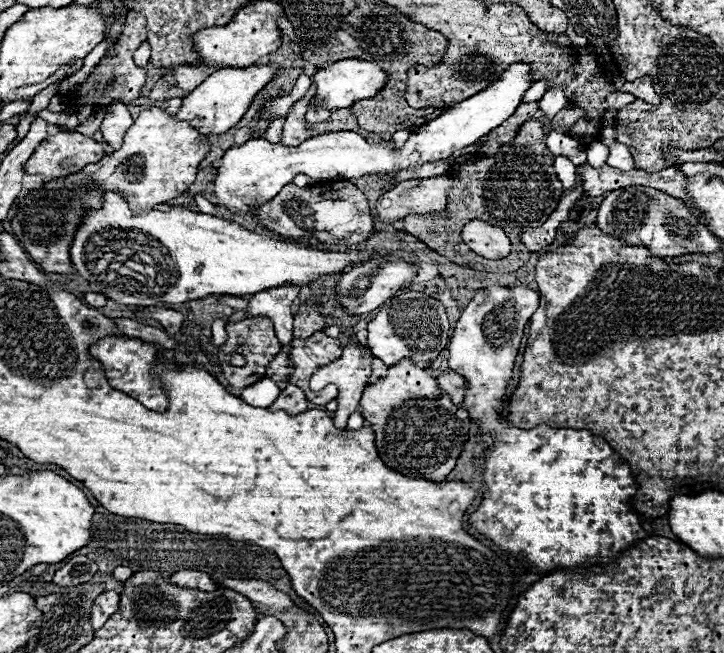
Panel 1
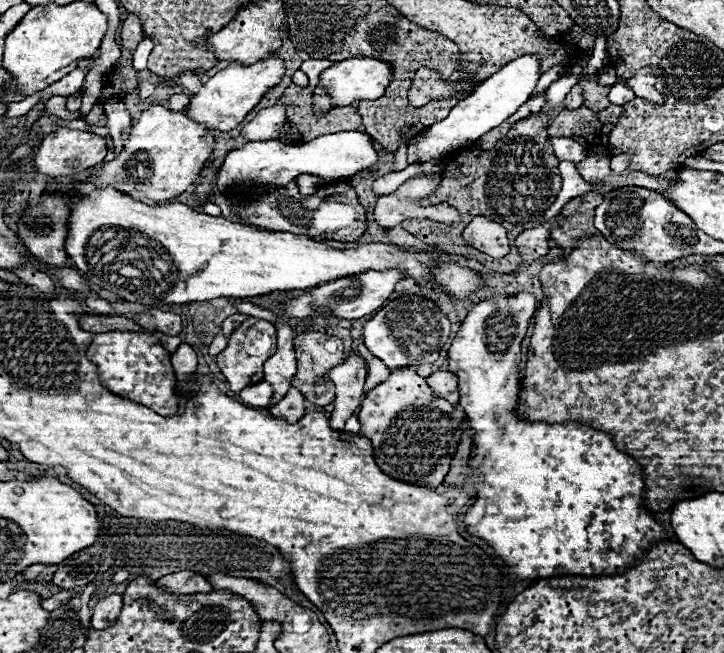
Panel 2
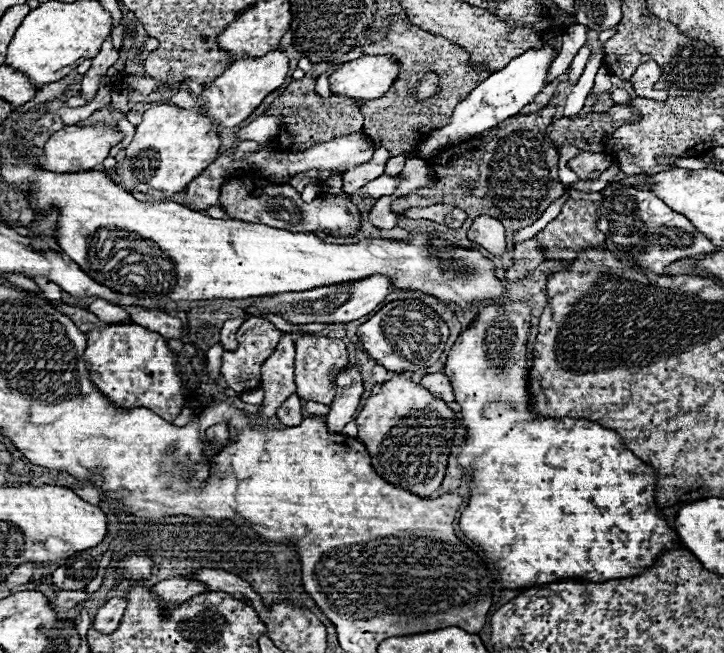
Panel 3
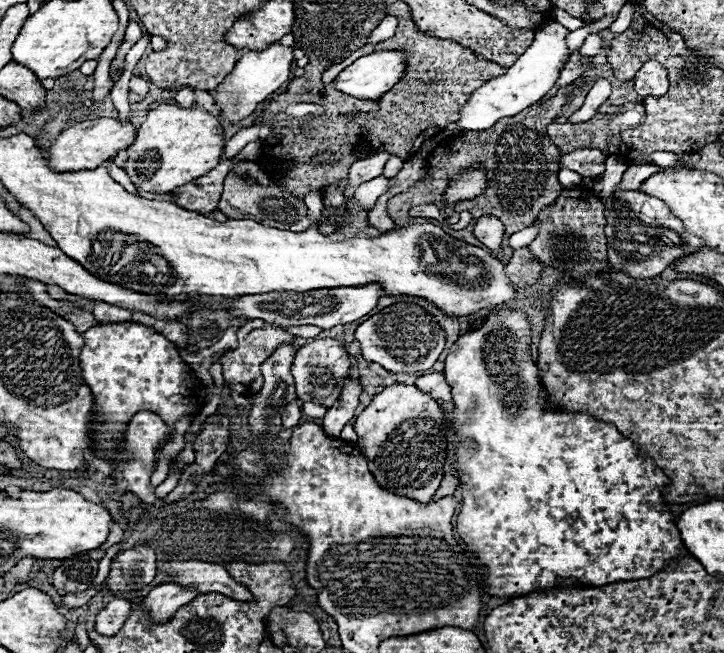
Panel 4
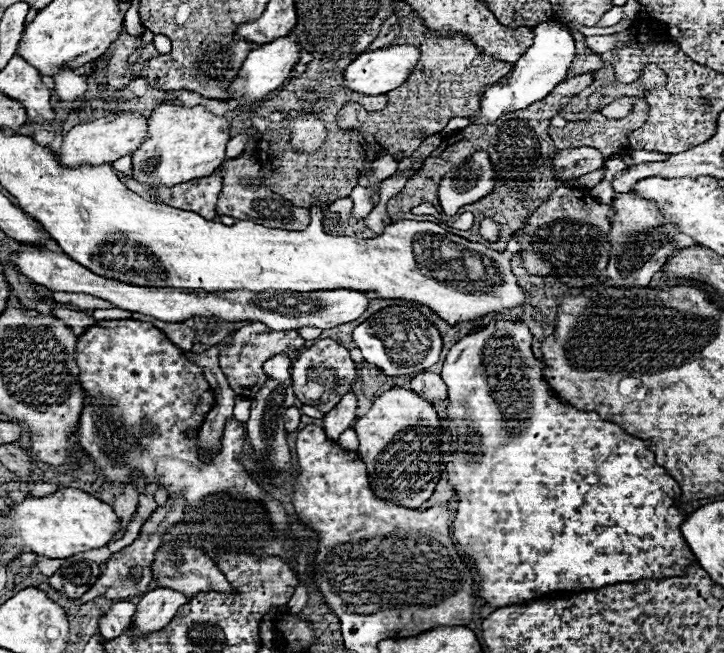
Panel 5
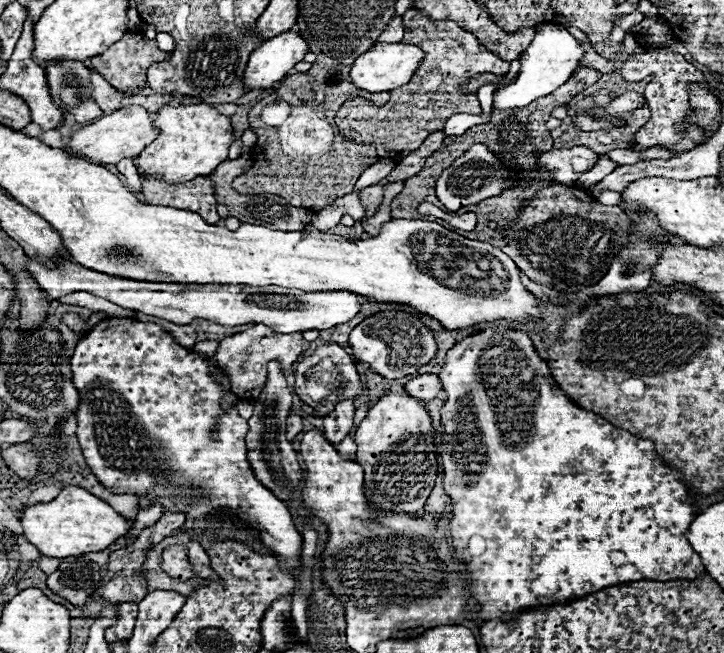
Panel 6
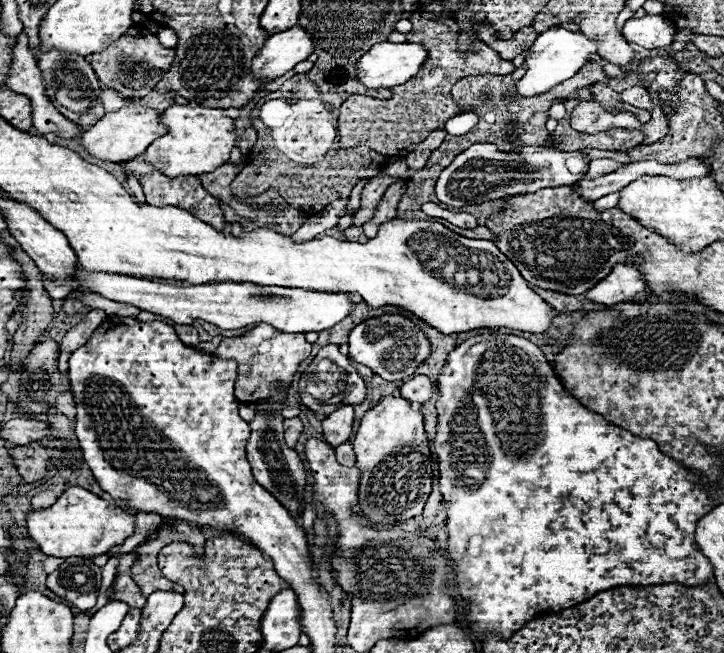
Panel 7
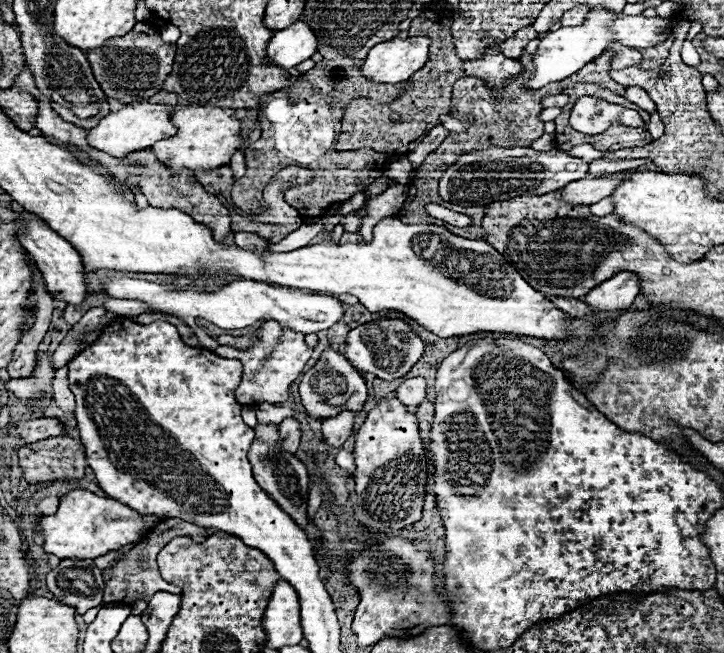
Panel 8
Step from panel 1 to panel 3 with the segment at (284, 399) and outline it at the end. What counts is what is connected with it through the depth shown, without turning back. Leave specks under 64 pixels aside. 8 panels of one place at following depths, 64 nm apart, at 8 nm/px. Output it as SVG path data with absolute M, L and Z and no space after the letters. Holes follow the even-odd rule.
M292 394L280 408L278 408L278 420L284 426L296 426L302 422L302 400L298 394Z

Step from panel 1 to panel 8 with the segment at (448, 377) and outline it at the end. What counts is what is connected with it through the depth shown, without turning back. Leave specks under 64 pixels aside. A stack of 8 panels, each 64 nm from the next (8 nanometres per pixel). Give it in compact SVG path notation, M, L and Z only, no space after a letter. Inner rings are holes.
M420 376L406 380L404 384L398 386L396 398L400 402L404 402L406 406L418 406L418 404L422 404L424 398L426 398L426 380L420 378Z

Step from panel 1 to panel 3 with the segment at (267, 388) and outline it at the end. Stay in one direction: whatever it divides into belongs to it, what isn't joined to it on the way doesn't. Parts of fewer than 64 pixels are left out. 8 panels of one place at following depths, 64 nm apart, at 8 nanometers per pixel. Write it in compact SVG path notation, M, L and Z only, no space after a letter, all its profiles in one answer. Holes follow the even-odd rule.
M256 388L256 390L248 390L240 396L246 404L254 404L254 406L260 406L262 400L264 400L264 388Z

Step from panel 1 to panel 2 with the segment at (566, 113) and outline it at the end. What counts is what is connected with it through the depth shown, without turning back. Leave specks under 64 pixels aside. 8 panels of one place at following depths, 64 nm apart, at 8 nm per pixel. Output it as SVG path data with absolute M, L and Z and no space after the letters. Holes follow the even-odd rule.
M608 106L600 114L594 114L588 108L562 110L548 126L548 136L566 136L580 142L586 150L594 146L606 146L612 128L622 114L620 106Z

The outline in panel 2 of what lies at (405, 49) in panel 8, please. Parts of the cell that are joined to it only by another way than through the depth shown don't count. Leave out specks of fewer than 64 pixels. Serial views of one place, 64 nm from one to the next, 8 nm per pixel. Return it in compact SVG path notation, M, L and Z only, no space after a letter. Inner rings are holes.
M348 58L336 62L332 68L320 74L320 84L324 86L326 94L330 96L332 106L350 106L354 100L376 100L384 94L386 86L390 84L392 72L386 62L372 60L372 58Z

